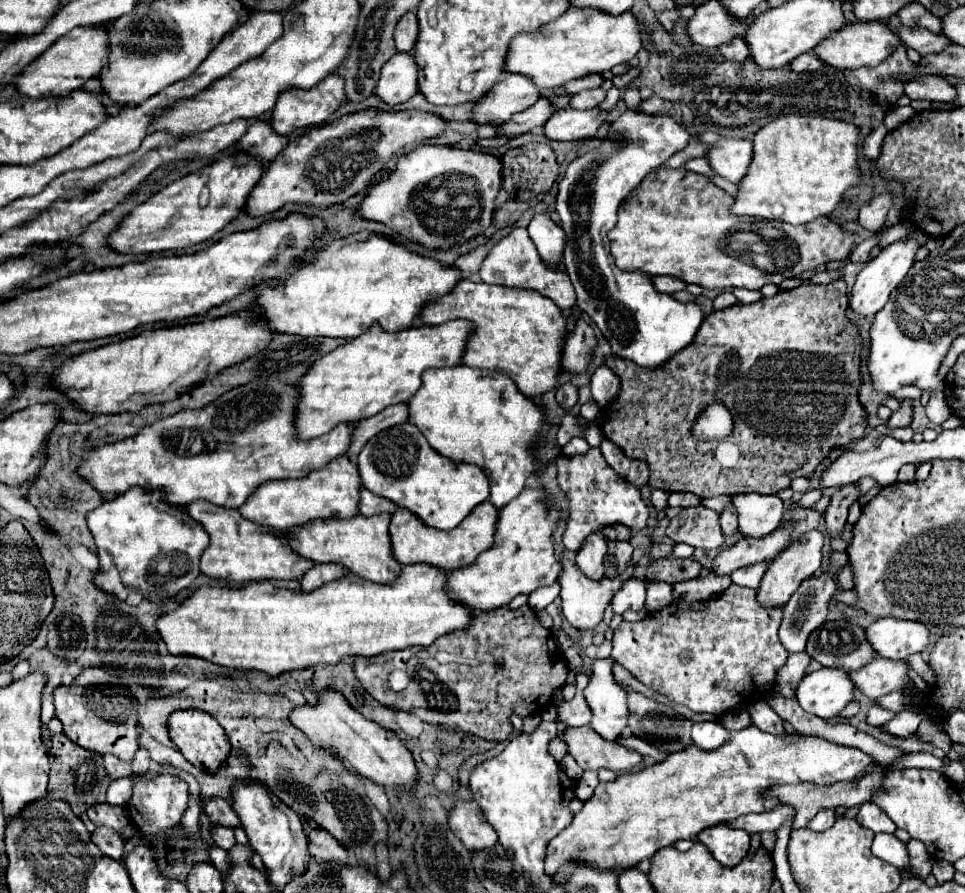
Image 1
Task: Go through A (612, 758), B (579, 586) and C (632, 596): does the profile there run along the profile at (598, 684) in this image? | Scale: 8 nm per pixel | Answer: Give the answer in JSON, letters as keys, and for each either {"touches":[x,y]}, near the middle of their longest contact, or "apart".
{"A":{"touches":[601,735]},"B":"apart","C":"apart"}

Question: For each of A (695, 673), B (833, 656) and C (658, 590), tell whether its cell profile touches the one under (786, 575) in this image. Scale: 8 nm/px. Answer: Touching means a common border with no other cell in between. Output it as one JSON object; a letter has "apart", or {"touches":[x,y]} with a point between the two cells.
{"A":{"touches":[764,604]},"B":"apart","C":"apart"}

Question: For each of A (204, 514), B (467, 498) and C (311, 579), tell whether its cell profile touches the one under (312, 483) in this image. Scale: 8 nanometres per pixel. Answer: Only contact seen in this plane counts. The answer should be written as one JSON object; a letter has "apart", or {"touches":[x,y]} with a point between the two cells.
{"A":{"touches":[269,528]},"B":{"touches":[359,474]},"C":"apart"}

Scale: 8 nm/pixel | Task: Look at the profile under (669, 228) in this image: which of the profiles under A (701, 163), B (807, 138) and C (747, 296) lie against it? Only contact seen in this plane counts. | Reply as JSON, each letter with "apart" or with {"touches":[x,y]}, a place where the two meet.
{"A":{"touches":[698,173]},"B":{"touches":[771,219]},"C":{"touches":[745,288]}}

